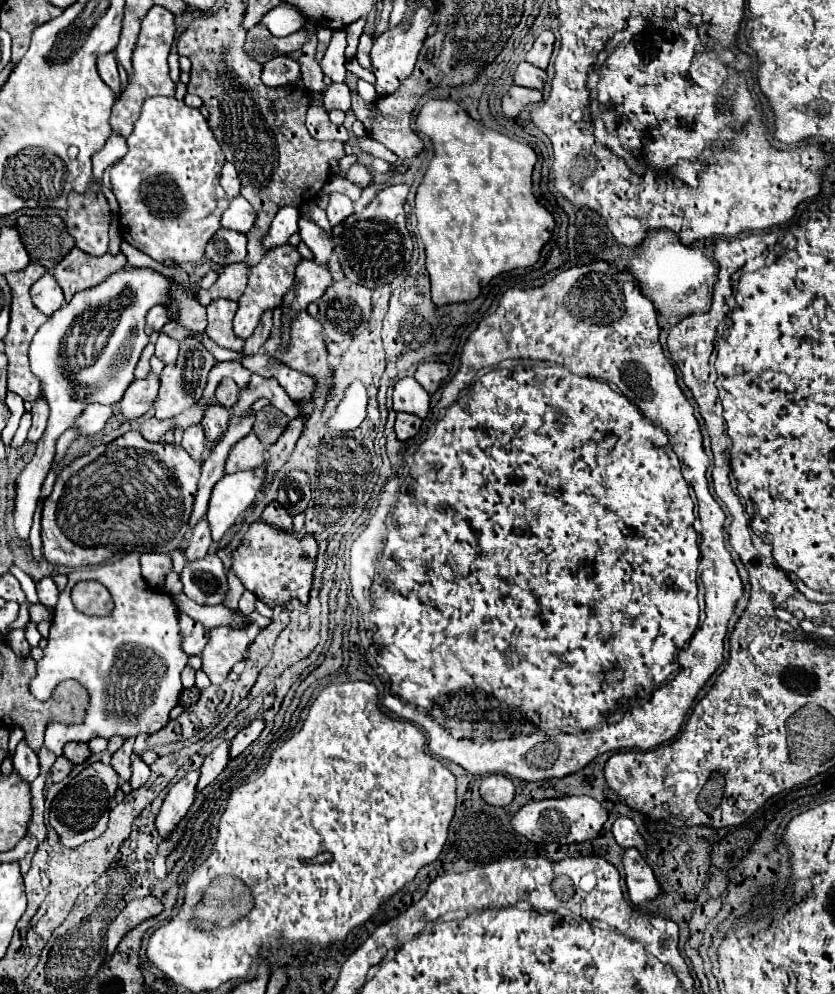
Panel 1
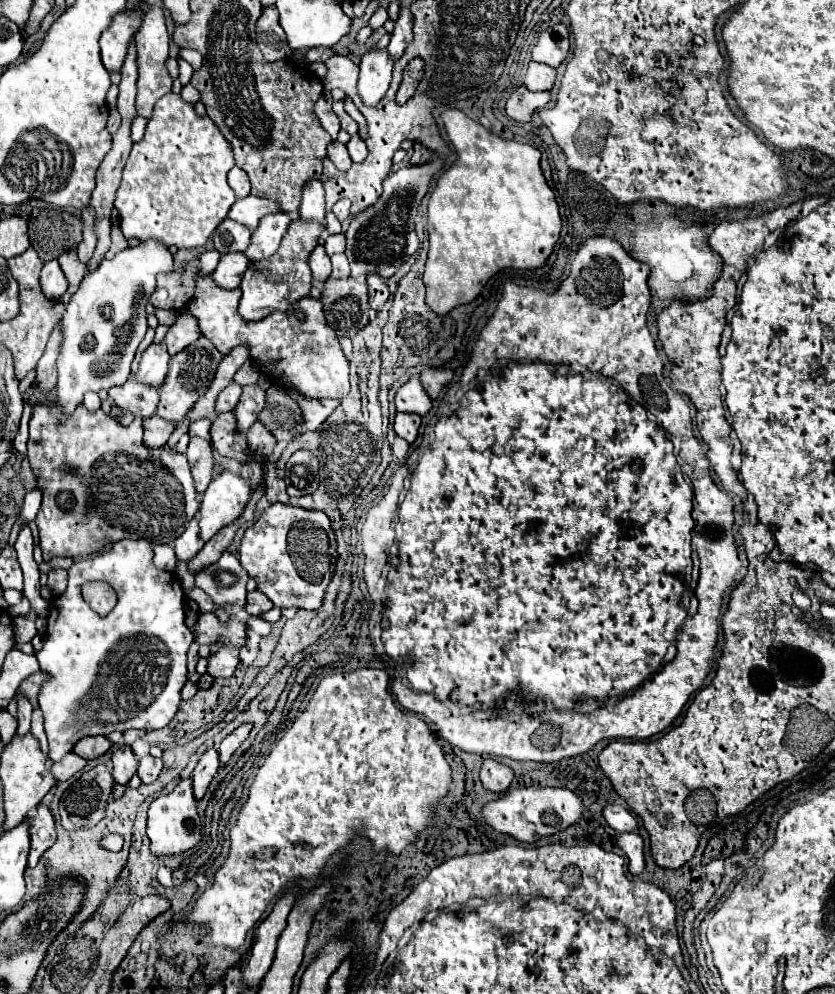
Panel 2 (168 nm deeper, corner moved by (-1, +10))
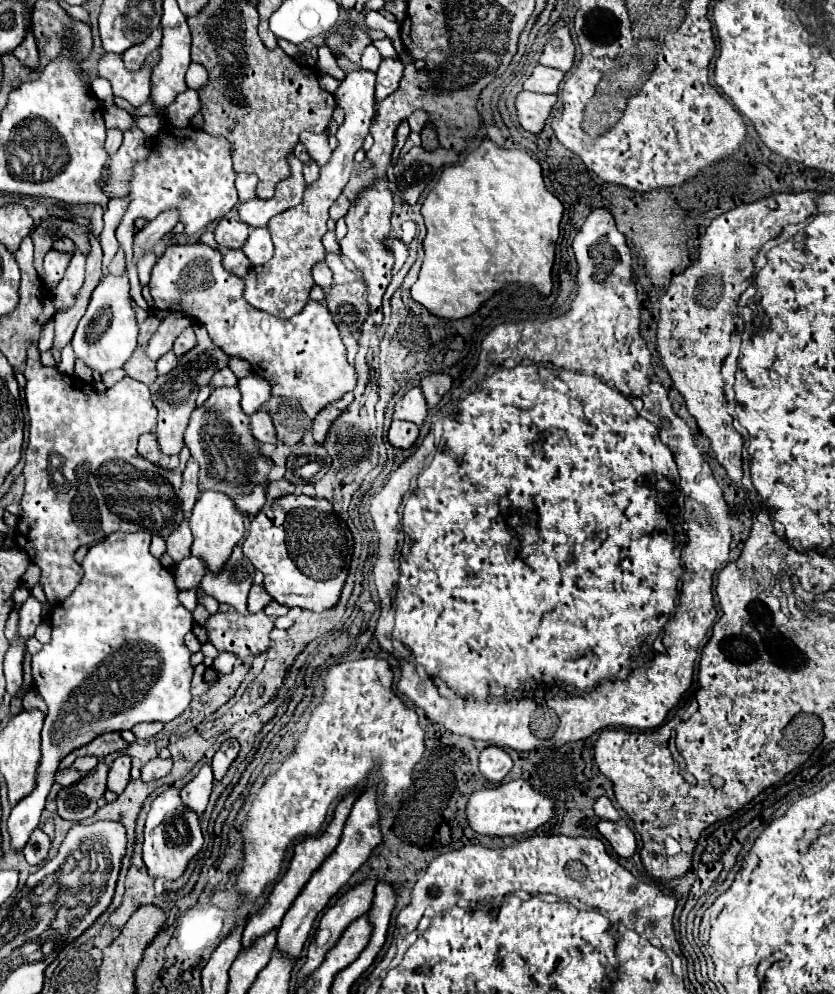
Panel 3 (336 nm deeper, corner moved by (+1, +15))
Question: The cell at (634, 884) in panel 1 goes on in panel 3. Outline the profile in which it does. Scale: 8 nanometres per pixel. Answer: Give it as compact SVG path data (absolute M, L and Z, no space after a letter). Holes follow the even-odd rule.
M598 822L600 834L610 842L614 852L622 858L632 858L636 854L636 836L624 822Z

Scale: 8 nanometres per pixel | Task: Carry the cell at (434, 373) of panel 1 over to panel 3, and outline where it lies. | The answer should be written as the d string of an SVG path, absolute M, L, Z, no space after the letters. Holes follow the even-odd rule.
M432 372L432 374L426 374L422 380L420 380L420 388L426 396L426 402L428 402L428 408L434 408L442 396L450 390L452 386L452 378L450 374L442 374L442 372Z

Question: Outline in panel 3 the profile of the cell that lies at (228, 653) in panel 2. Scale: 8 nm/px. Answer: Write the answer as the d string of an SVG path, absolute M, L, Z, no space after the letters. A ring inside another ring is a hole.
M220 652L216 658L214 658L214 670L218 674L230 674L232 672L232 666L236 663L236 656L230 654L230 652Z

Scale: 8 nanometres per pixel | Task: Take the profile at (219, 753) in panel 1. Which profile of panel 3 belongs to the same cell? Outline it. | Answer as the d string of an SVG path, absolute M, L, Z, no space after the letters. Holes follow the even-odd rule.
M204 764L198 770L198 774L182 788L184 804L188 808L192 808L198 816L202 816L202 812L208 804L208 798L210 798L210 792L212 792L212 782L214 782L212 768L210 768L210 764Z

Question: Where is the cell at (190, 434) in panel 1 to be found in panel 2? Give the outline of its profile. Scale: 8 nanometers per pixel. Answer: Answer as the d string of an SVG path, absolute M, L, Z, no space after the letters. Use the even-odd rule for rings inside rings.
M192 437L190 443L188 443L186 459L188 459L188 465L190 465L190 469L192 469L194 487L196 487L198 499L200 499L202 493L206 491L208 483L212 481L214 453L212 453L212 445L210 445L210 441L200 439L200 437Z

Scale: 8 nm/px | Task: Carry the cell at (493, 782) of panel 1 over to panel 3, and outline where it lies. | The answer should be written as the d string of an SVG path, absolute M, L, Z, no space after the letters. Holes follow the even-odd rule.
M488 746L480 754L480 772L490 782L502 782L512 768L512 758L498 746Z

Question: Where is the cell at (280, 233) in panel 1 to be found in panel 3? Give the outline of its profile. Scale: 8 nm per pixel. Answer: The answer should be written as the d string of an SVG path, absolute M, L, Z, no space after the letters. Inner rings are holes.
M266 226L264 228L252 228L246 244L242 246L242 252L250 258L252 266L266 264L266 260L270 260L272 252L274 252L270 230Z

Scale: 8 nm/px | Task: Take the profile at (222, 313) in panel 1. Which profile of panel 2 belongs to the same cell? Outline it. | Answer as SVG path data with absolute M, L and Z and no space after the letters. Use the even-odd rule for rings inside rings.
M186 263L174 269L174 273L160 273L156 289L150 295L150 303L156 309L192 313L198 319L202 335L208 337L222 355L238 345L248 345L250 357L258 363L282 361L282 373L266 373L274 385L292 389L308 399L342 399L348 395L348 359L342 353L334 329L326 323L318 299L304 299L304 321L286 313L274 313L270 319L246 321L238 313L238 301L240 289L232 291L214 285L214 277L202 273L198 263Z

